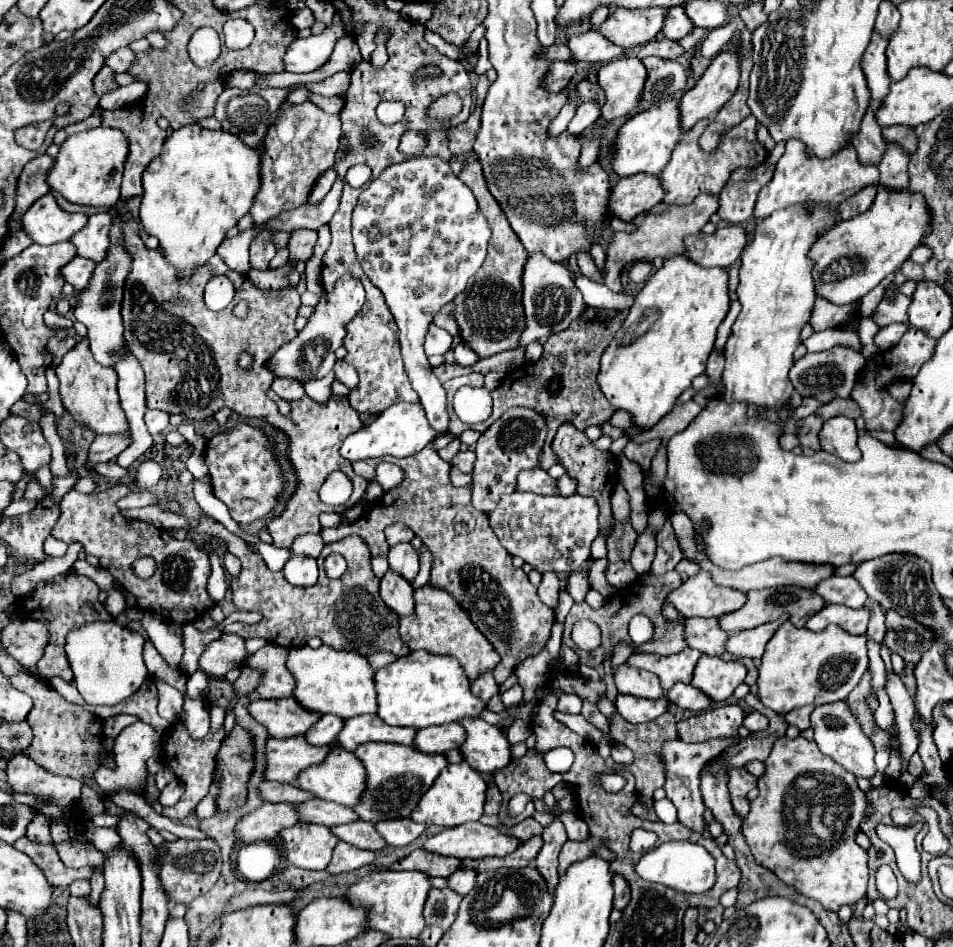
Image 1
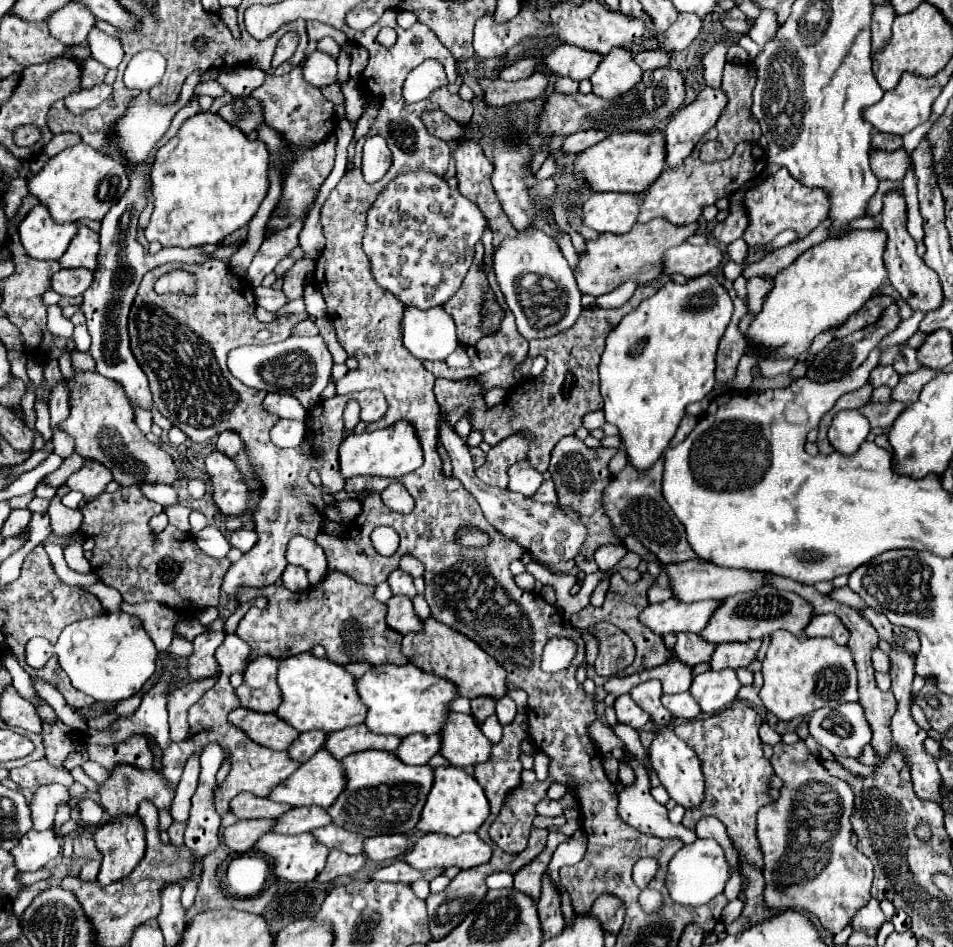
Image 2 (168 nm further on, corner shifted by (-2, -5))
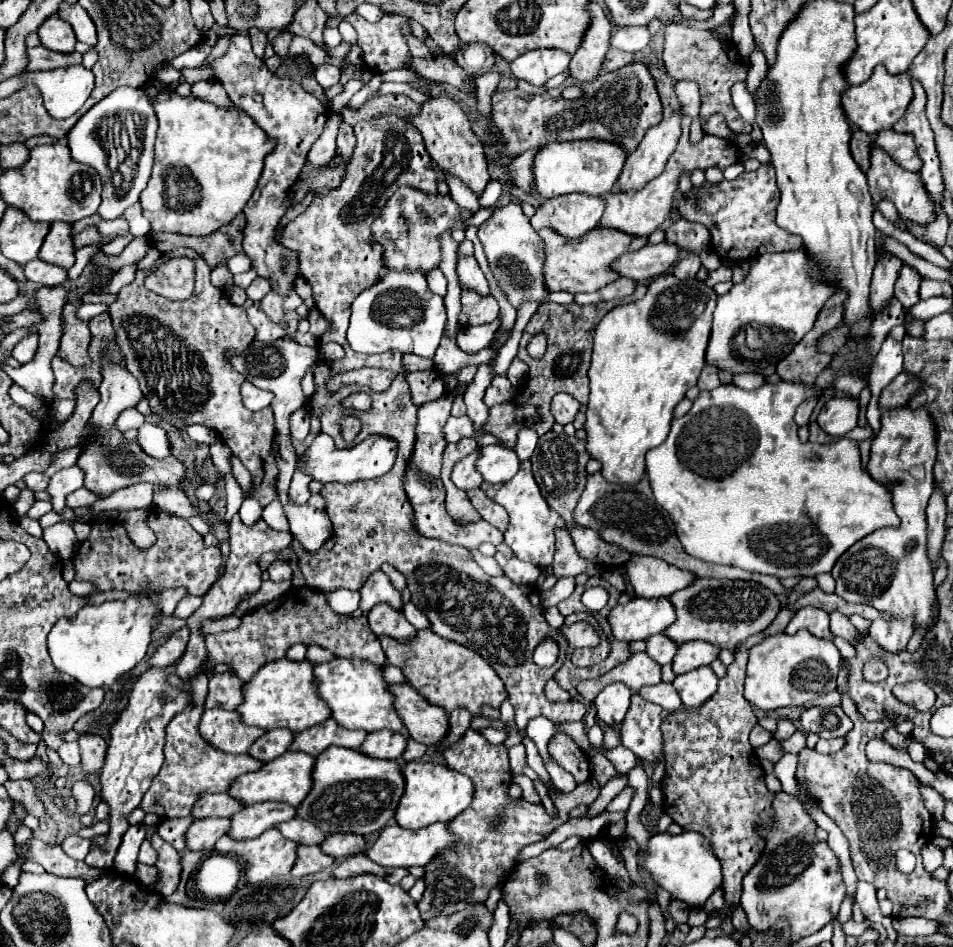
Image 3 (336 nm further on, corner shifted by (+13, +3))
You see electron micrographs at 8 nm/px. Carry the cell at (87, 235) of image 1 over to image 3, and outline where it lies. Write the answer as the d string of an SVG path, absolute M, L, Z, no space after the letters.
M62 220L54 222L50 226L50 232L48 232L42 248L40 248L38 258L48 264L56 264L56 266L70 270L76 260L70 232L72 232L72 224L64 224Z

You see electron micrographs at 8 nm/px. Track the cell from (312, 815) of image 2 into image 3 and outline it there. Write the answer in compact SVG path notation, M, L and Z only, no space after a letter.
M264 802L264 804L246 806L244 812L232 816L232 828L228 834L238 840L256 838L264 830L292 820L296 816L296 810L298 810L296 806L282 802Z

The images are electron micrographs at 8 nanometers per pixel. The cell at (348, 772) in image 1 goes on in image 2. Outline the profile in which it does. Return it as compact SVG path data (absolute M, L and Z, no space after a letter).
M321 748L305 764L301 764L297 768L297 772L293 772L287 780L283 780L283 784L277 784L269 792L267 798L275 800L275 802L293 804L293 806L311 806L311 804L317 804L321 808L329 808L329 804L333 804L337 800L337 796L343 792L343 788L345 788L345 772L343 772L341 762L335 760L325 748Z

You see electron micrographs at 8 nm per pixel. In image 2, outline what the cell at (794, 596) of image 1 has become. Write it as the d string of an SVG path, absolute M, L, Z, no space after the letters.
M763 586L755 592L743 592L729 596L721 602L721 606L713 612L707 628L703 628L701 638L711 644L725 644L725 642L749 642L755 638L763 638L773 634L775 630L787 630L797 636L813 616L811 604L799 598L793 592L777 590L771 586Z

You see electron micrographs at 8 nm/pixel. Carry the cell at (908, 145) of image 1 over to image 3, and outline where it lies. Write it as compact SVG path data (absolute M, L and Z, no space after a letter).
M854 130L852 134L852 140L850 140L850 150L852 150L852 156L856 160L856 164L866 172L870 168L870 152L872 152L872 146L876 142L876 134L868 134L864 130Z

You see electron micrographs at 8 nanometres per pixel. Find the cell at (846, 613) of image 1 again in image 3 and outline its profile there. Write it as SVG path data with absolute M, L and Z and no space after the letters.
M806 606L806 608L800 608L794 618L790 620L790 624L786 626L786 634L796 634L800 628L806 628L808 632L812 632L814 636L818 638L830 638L830 620L828 620L828 614L820 608L814 608L814 606Z

